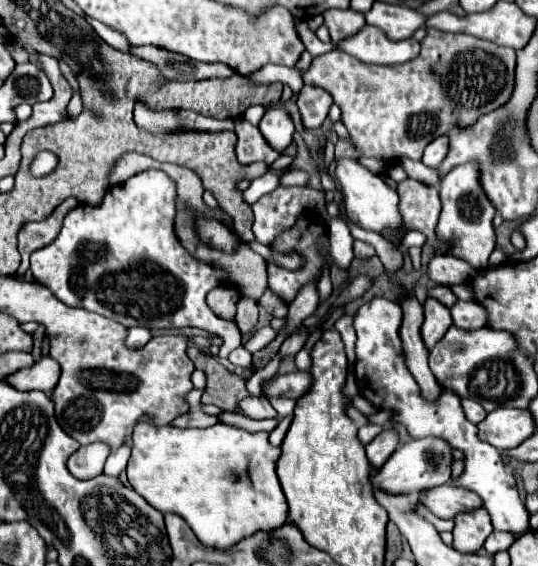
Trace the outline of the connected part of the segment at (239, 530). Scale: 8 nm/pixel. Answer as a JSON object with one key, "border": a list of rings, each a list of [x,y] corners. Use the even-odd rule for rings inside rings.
{"border":[[[138,423],[134,427],[134,447],[128,461],[128,481],[134,491],[140,491],[152,507],[162,513],[178,513],[196,537],[210,547],[230,549],[234,543],[258,533],[276,531],[288,519],[288,503],[282,493],[276,461],[280,457],[280,447],[272,447],[268,433],[250,433],[246,429],[216,423],[208,429],[176,429],[172,425],[152,427],[148,423]]]}

